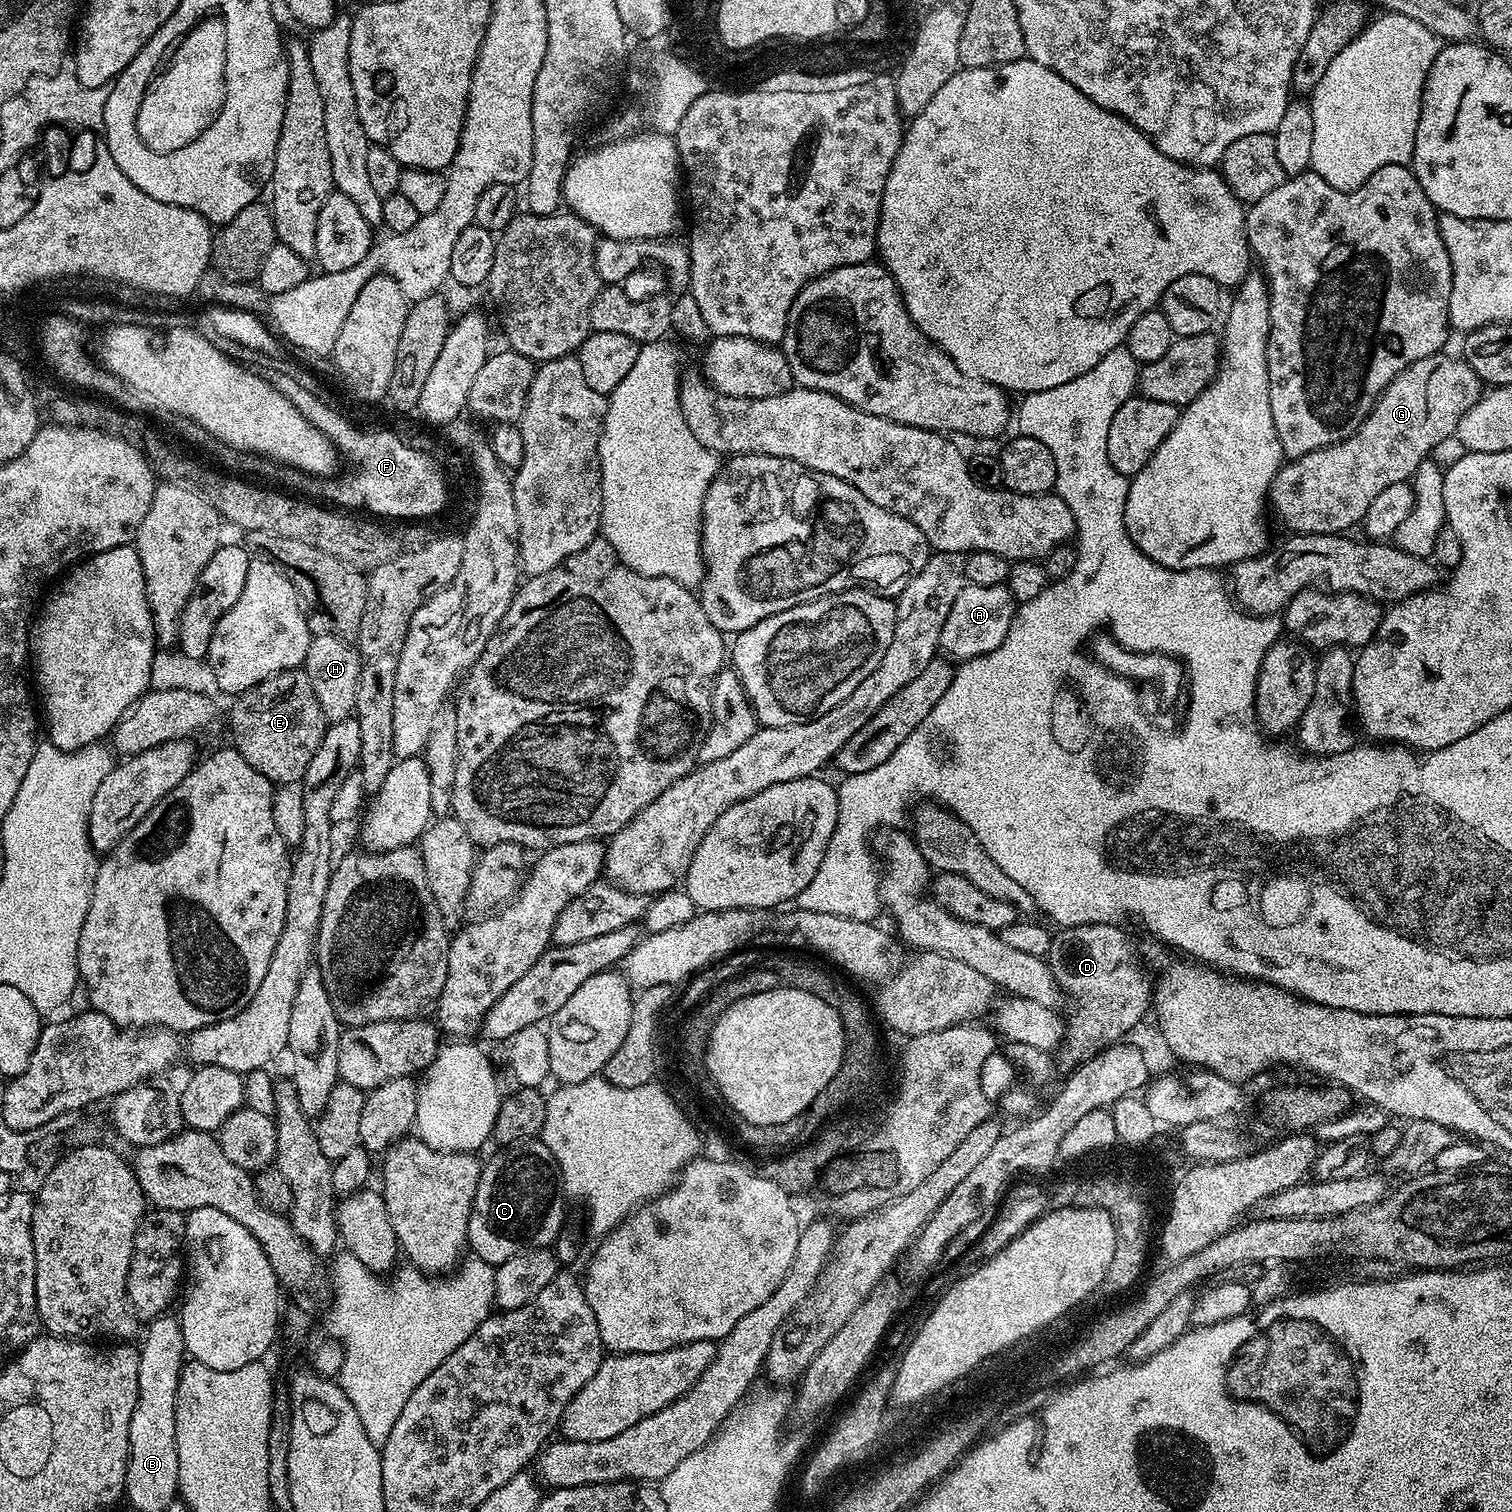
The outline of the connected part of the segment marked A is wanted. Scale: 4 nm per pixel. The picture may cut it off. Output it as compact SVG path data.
M965 583L962 594L958 594L958 598L954 598L954 606L950 606L946 626L942 626L939 651L956 662L973 660L975 656L988 654L990 650L1002 646L1002 638L1006 638L1010 630L1010 622L1017 607L1018 601L1012 597L1007 583L996 586Z

